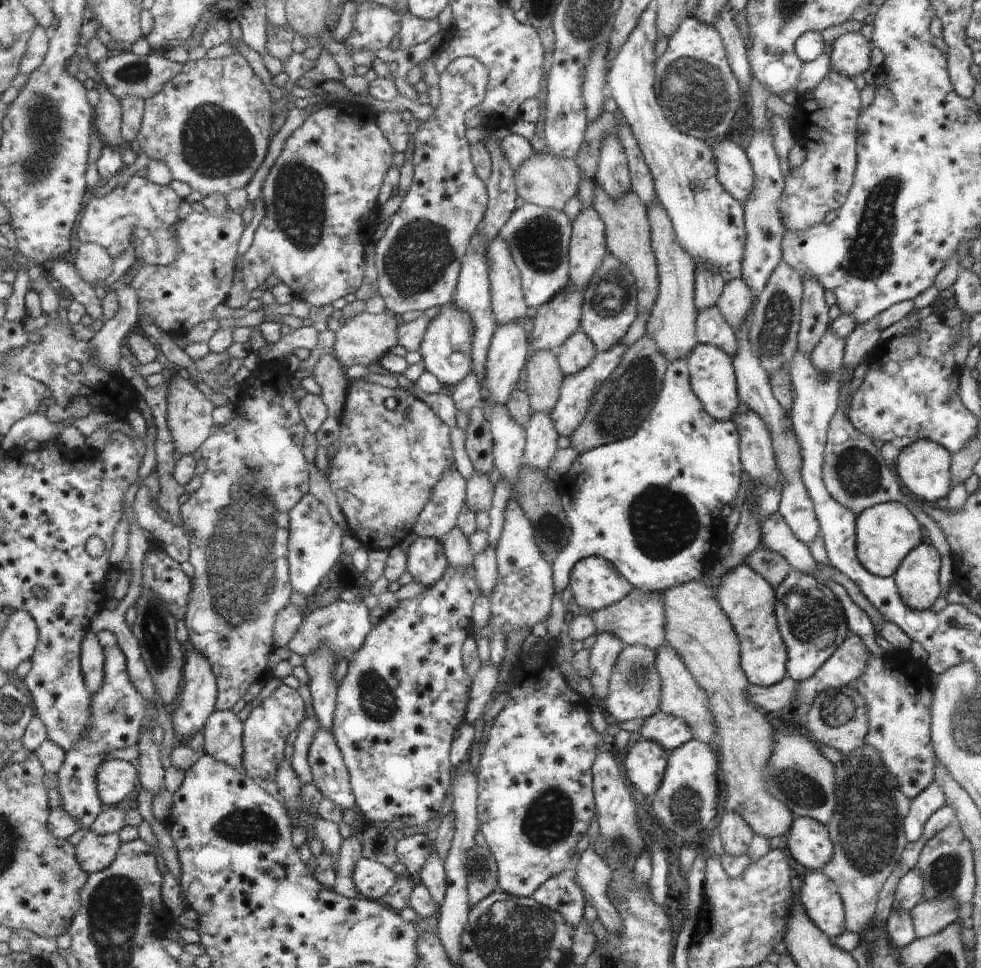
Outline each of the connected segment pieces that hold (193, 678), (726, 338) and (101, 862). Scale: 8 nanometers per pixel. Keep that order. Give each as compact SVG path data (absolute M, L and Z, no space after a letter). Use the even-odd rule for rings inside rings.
M194 648L188 652L182 694L180 694L178 704L171 710L176 738L179 743L185 744L189 738L193 738L198 732L205 731L210 718L217 712L219 693L218 680L210 662Z
M717 306L698 312L698 342L722 348L732 359L738 352L738 337Z
M90 830L77 846L78 861L90 875L103 872L114 865L123 844L120 833L100 835Z

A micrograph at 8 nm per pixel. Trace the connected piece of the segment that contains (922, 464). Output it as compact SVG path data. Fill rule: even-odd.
M918 439L912 444L902 448L893 466L903 489L915 500L927 502L938 502L946 499L951 490L950 467L952 454L938 442L928 439Z

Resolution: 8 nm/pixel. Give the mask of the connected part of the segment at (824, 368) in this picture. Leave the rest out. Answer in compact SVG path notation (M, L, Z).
M826 330L812 351L812 364L822 374L832 374L843 364L844 353L845 340L838 338L838 334L832 334L832 330Z

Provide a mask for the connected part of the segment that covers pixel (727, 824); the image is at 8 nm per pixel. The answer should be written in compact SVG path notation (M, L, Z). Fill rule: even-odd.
M726 812L719 824L719 835L724 847L722 854L742 856L748 852L750 842L754 840L756 834L748 823L740 818L740 814Z

